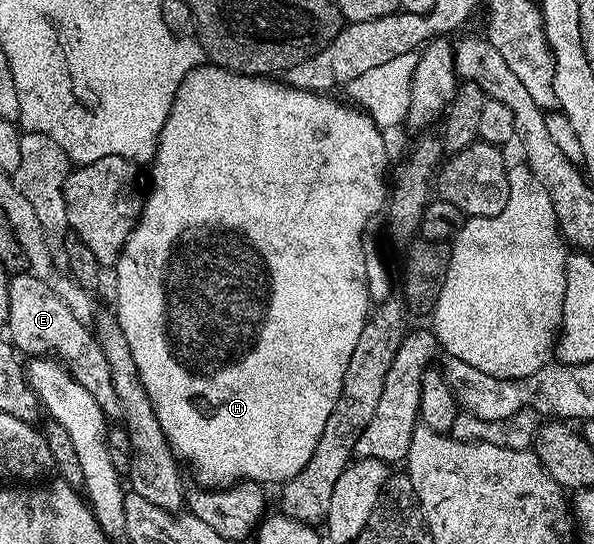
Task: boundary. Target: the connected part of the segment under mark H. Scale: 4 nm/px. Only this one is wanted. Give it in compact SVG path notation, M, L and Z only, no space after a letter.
M202 62L198 68L191 70L187 78L175 92L175 102L171 106L171 114L163 126L163 130L157 139L157 153L151 158L153 173L147 176L147 195L144 197L141 206L141 218L133 228L133 232L127 238L127 242L121 251L121 257L116 262L117 271L117 317L115 323L120 328L127 346L130 347L131 355L135 366L138 368L138 377L145 387L146 393L150 396L153 403L155 418L158 419L159 426L162 427L163 434L172 454L177 458L189 463L191 471L197 475L196 483L200 487L220 488L238 483L243 480L256 480L262 485L277 484L287 482L315 454L315 446L319 442L319 434L323 434L323 426L327 426L327 418L331 418L331 410L335 410L335 402L341 393L343 378L347 374L347 366L351 362L351 354L355 354L355 344L359 342L359 336L363 334L363 326L371 315L371 299L368 292L367 266L364 260L364 246L362 241L367 235L365 227L369 224L369 219L377 211L384 209L387 204L387 172L385 176L385 140L382 129L376 126L372 118L364 111L350 106L348 103L340 104L337 100L332 100L333 96L319 92L307 92L303 89L290 87L285 82L276 84L276 79L263 76L248 76L243 72L233 72L230 68L220 68L218 64L212 62Z

